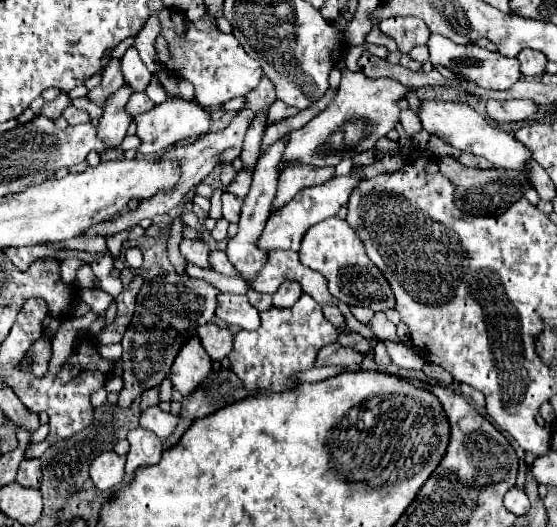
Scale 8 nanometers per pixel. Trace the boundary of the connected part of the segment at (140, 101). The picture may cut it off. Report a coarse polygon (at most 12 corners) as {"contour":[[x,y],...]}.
{"contour":[[133,93],[127,105],[131,115],[155,107],[147,93]]}

